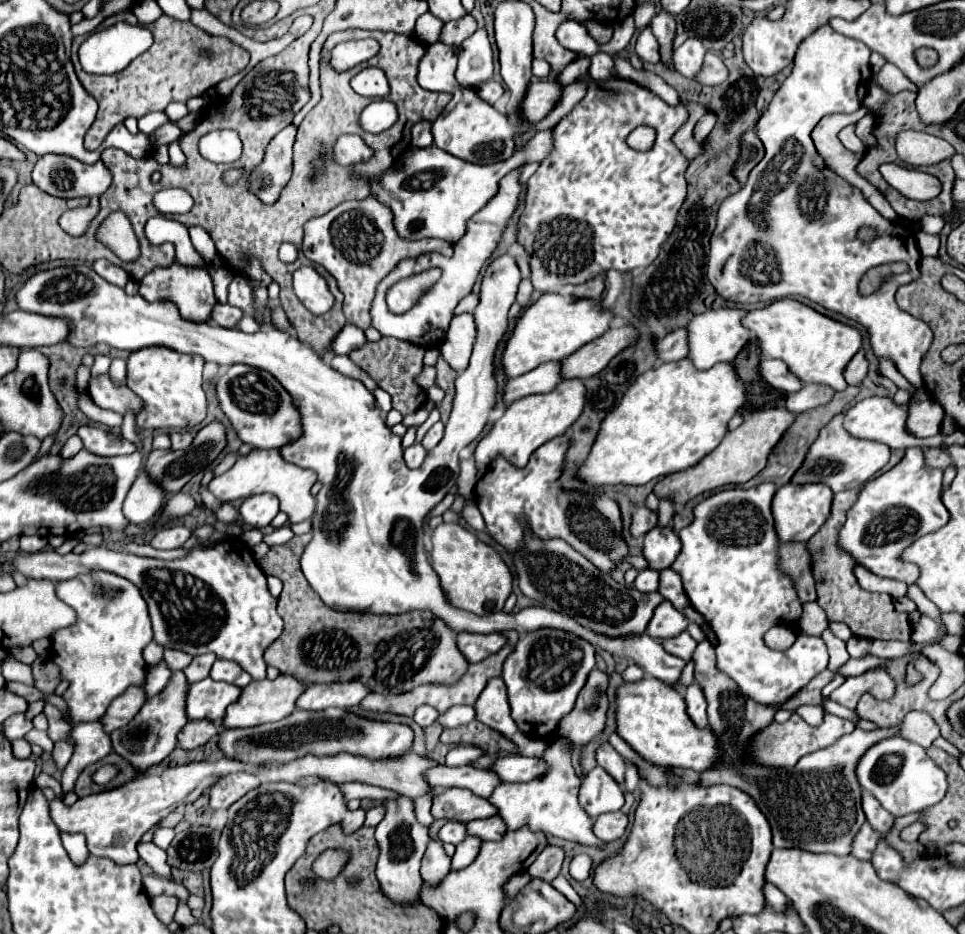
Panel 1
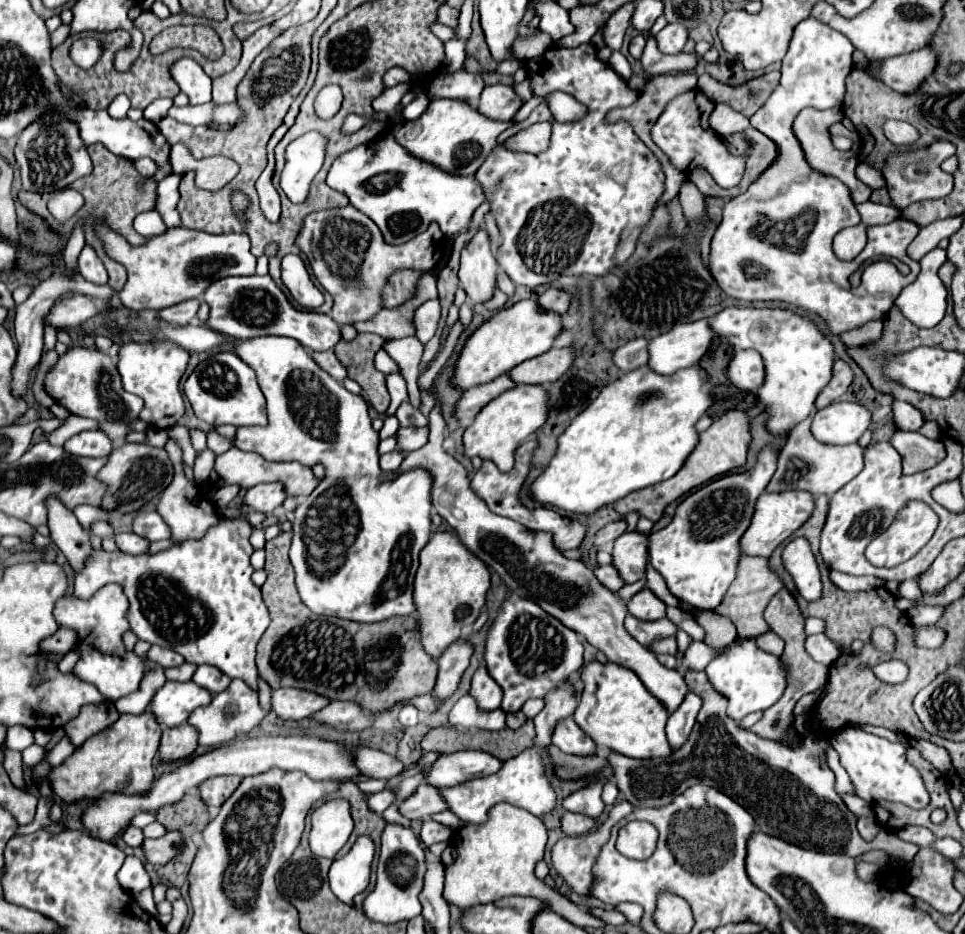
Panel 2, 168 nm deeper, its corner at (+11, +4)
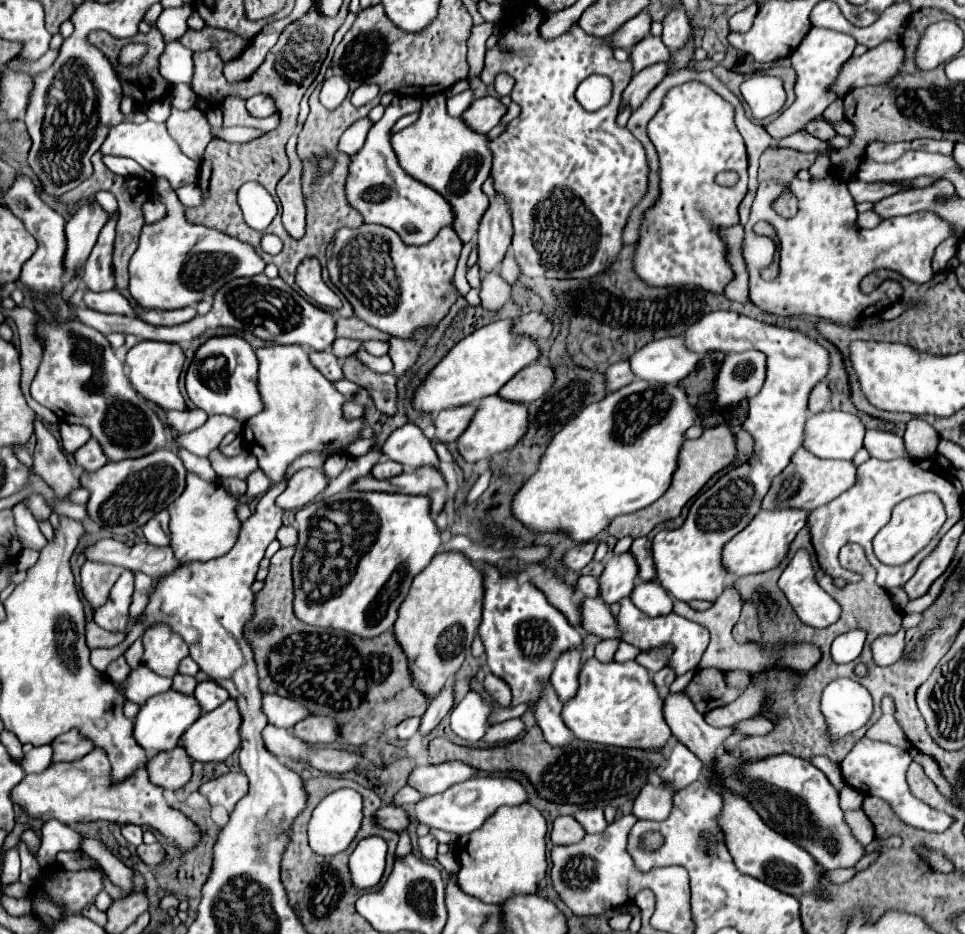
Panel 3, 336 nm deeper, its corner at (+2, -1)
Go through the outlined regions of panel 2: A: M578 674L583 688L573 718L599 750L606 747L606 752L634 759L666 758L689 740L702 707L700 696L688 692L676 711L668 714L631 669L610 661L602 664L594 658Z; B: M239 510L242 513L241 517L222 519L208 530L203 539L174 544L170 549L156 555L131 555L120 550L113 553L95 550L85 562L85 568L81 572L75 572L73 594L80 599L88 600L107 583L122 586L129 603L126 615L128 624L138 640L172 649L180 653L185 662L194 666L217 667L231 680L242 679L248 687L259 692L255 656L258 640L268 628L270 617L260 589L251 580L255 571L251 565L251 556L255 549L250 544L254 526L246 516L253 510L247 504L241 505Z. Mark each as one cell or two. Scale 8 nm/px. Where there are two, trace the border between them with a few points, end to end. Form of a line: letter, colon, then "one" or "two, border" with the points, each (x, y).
A: two, border (669, 714), (664, 732), (669, 747), (674, 752)
B: one

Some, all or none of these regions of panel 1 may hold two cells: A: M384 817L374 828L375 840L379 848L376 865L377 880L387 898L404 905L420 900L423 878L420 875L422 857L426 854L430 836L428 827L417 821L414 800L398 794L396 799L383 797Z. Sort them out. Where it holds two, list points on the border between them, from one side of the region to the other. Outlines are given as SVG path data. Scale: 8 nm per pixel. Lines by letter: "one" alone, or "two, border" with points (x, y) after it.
A: one

